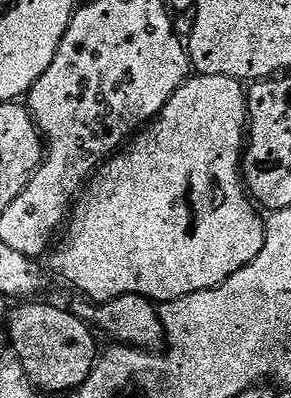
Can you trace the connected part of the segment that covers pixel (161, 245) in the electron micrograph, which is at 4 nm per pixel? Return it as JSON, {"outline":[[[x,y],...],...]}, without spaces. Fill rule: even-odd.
{"outline":[[[195,74],[188,77],[183,86],[177,88],[174,96],[167,101],[159,117],[155,121],[147,123],[138,134],[134,135],[130,145],[106,159],[94,171],[93,177],[86,183],[85,189],[80,193],[70,211],[69,221],[66,223],[65,233],[62,235],[62,238],[64,237],[63,243],[60,244],[59,251],[55,255],[53,255],[54,253],[50,255],[50,258],[52,257],[50,269],[52,271],[55,269],[69,285],[76,286],[80,290],[77,291],[84,299],[90,300],[92,298],[92,303],[95,304],[108,302],[126,294],[140,294],[150,298],[156,304],[162,304],[184,298],[193,292],[205,292],[217,288],[225,280],[234,278],[237,272],[241,272],[241,268],[248,266],[257,256],[257,252],[261,252],[267,239],[267,228],[264,215],[257,209],[256,203],[244,187],[241,173],[241,159],[249,125],[247,92],[248,87],[237,78],[209,76],[208,74]]]}

